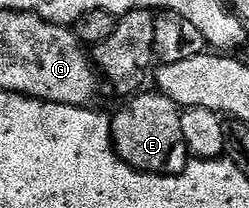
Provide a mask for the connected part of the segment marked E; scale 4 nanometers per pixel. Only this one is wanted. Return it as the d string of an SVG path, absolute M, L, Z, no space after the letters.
M137 92L127 99L128 102L112 119L112 146L116 154L135 170L147 174L180 174L189 164L190 155L186 136L182 136L182 110L174 100L165 94Z

